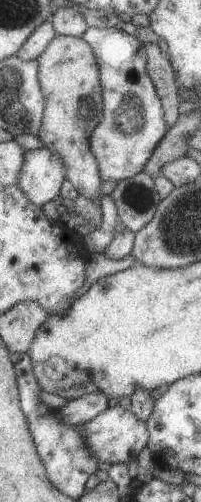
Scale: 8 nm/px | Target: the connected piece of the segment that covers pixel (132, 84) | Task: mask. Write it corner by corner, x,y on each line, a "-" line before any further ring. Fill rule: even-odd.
89,27
82,39
91,46
100,68
103,118
90,138
103,182
121,182
143,172
168,128
161,100
146,69
145,45
117,28

